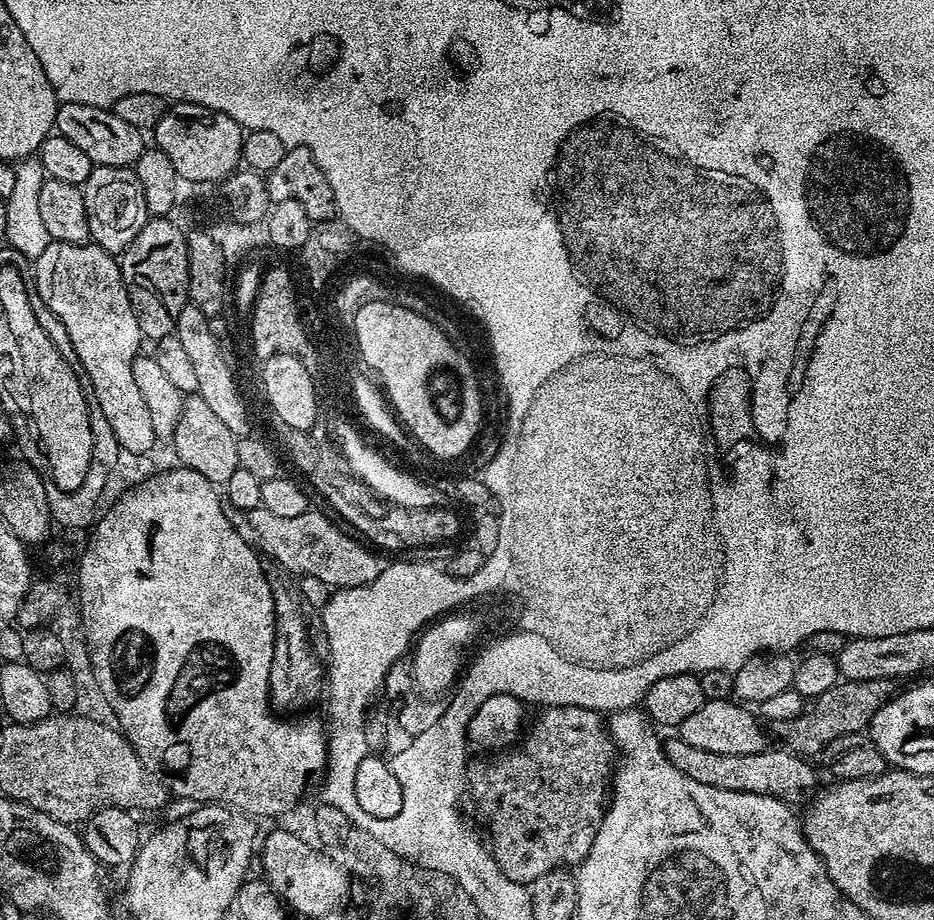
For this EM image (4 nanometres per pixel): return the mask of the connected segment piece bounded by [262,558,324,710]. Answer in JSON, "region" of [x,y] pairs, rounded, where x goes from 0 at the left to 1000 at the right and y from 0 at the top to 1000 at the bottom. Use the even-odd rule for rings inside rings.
{"region":[[[284,608],[281,611],[282,624],[289,639],[289,646],[293,655],[294,667],[294,700],[293,713],[290,716],[289,737],[287,738],[287,759],[290,766],[302,772],[308,771],[313,765],[321,770],[336,764],[347,752],[347,724],[343,722],[340,713],[330,691],[330,667],[325,650],[321,643],[320,634],[313,623],[301,616],[294,609]]]}

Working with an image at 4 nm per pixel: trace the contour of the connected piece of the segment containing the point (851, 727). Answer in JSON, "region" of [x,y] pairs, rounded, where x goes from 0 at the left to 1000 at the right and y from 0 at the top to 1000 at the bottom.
{"region":[[[961,737],[957,738],[916,738],[916,739],[899,739],[896,740],[893,747],[882,754],[876,757],[873,760],[873,765],[864,774],[857,775],[850,780],[846,782],[831,782],[823,784],[822,793],[837,807],[845,816],[850,817],[853,821],[858,821],[862,824],[869,823],[869,820],[877,821],[881,818],[882,813],[893,802],[899,802],[901,798],[910,798],[922,796],[928,792],[935,783],[936,776],[940,774],[949,765],[951,761],[955,761],[959,757],[959,753],[964,750],[964,741]]]}

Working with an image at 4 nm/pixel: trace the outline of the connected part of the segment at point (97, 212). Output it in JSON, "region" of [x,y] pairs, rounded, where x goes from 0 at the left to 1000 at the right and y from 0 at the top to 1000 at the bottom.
{"region":[[[104,178],[100,182],[96,193],[89,200],[88,208],[94,234],[94,254],[97,264],[104,265],[109,272],[121,276],[133,274],[135,267],[139,267],[139,263],[143,263],[148,250],[152,250],[152,246],[161,237],[156,215],[152,211],[152,198],[148,198],[145,186],[140,182],[127,183],[126,180]]]}

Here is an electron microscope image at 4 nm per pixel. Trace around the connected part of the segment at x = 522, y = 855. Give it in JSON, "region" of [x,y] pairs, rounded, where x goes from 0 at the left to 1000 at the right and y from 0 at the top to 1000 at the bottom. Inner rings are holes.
{"region":[[[587,767],[579,774],[582,775],[571,785],[565,801],[563,796],[560,803],[540,820],[545,822],[537,823],[532,830],[505,828],[499,836],[503,865],[505,861],[519,893],[527,896],[527,932],[542,954],[562,963],[569,963],[587,948],[612,941],[608,939],[625,938],[636,920],[638,903],[647,895],[655,845],[662,834],[660,808],[643,775],[623,767]]]}

